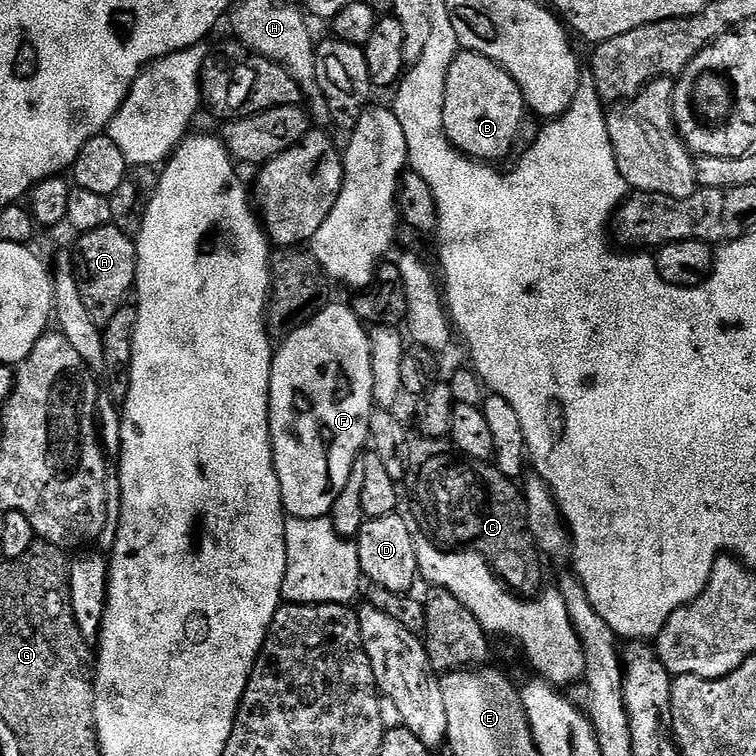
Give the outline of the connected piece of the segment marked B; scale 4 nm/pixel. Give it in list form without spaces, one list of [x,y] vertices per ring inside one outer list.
[[[464,50],[456,55],[444,83],[444,132],[459,152],[481,162],[496,162],[492,160],[511,157],[515,134],[525,117],[524,92],[518,82],[514,82],[514,78],[502,70],[502,66],[477,52]]]

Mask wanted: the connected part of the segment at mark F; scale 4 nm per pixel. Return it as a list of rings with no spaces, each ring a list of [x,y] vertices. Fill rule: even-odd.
[[[330,302],[304,328],[294,330],[275,349],[268,395],[268,425],[272,435],[272,457],[282,490],[282,502],[289,517],[327,517],[342,493],[351,467],[369,443],[368,423],[374,410],[369,329],[352,313],[347,303]]]

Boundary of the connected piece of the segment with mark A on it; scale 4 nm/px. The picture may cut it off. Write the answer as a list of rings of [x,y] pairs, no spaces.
[[[111,223],[98,230],[90,230],[79,237],[74,251],[74,267],[78,290],[82,294],[82,303],[86,310],[90,310],[90,318],[103,330],[118,314],[118,310],[125,307],[127,298],[133,291],[136,282],[136,242],[133,237],[118,230]]]

